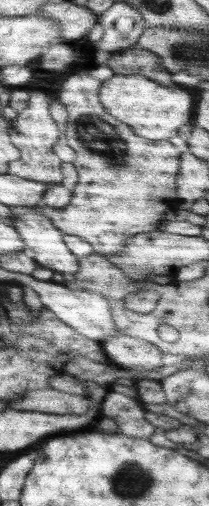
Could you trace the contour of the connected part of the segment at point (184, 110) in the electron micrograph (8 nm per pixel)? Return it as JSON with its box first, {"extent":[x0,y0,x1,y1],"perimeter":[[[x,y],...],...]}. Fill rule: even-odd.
{"extent":[100,73,192,140],"perimeter":[[[114,73],[112,78],[102,82],[100,102],[108,114],[131,126],[138,136],[148,140],[168,140],[192,118],[192,96],[178,86],[162,86],[141,74]]]}

